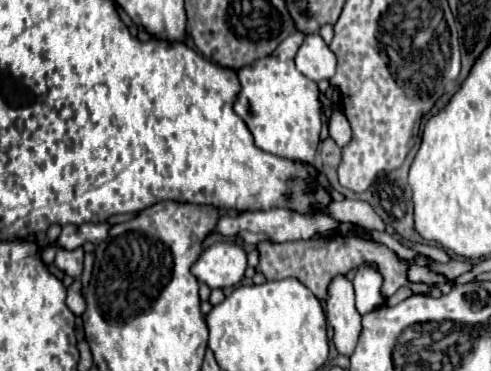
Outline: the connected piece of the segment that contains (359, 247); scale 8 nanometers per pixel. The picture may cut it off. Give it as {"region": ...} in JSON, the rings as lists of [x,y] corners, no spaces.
{"region":[[[320,238],[320,240],[304,240],[304,242],[284,242],[284,244],[272,244],[272,242],[260,242],[260,264],[258,272],[262,272],[268,280],[282,280],[288,276],[300,278],[318,298],[324,298],[330,278],[336,274],[348,274],[350,270],[358,268],[360,264],[376,264],[380,266],[380,272],[386,280],[386,298],[392,296],[400,286],[410,286],[414,294],[428,290],[430,286],[412,286],[404,278],[404,266],[396,262],[396,254],[388,250],[380,242],[364,242],[360,238]]]}

